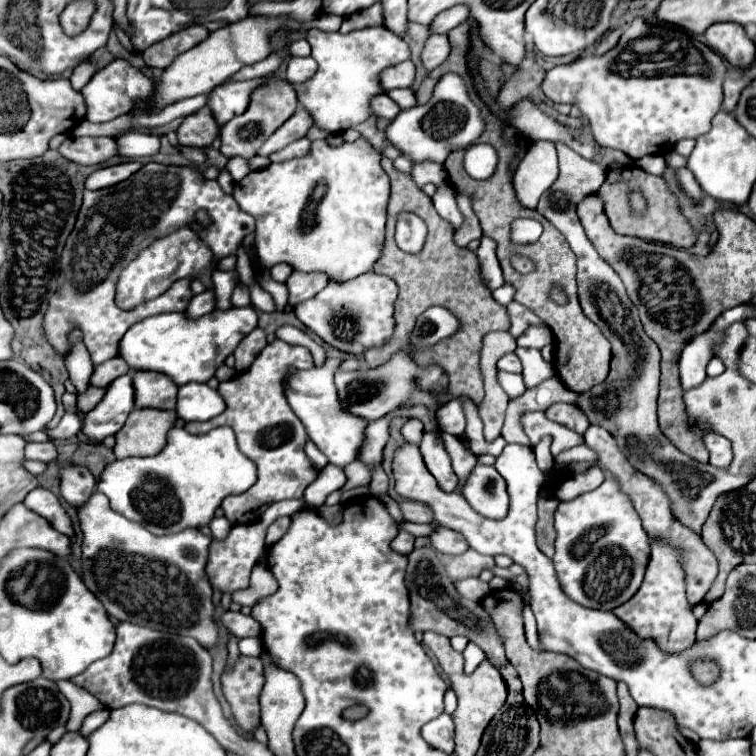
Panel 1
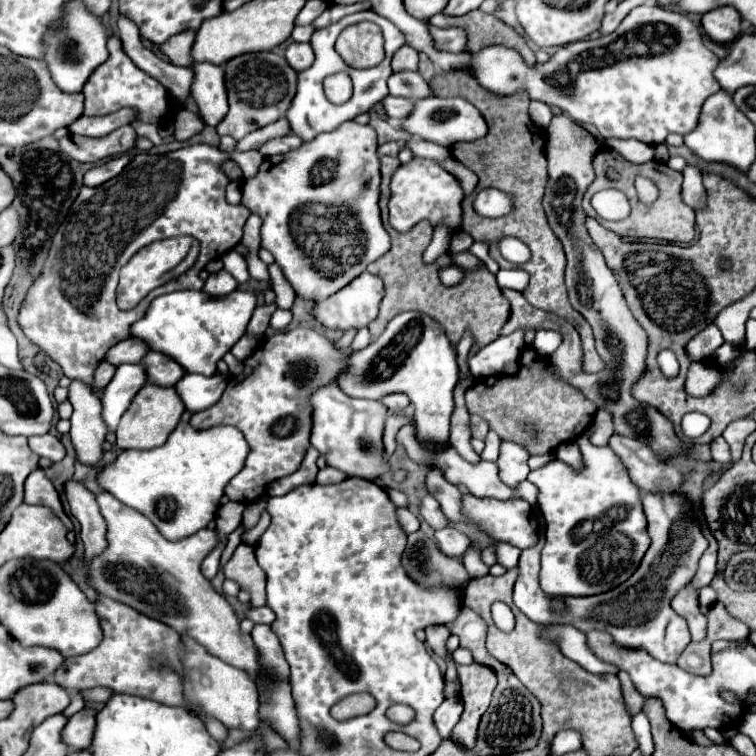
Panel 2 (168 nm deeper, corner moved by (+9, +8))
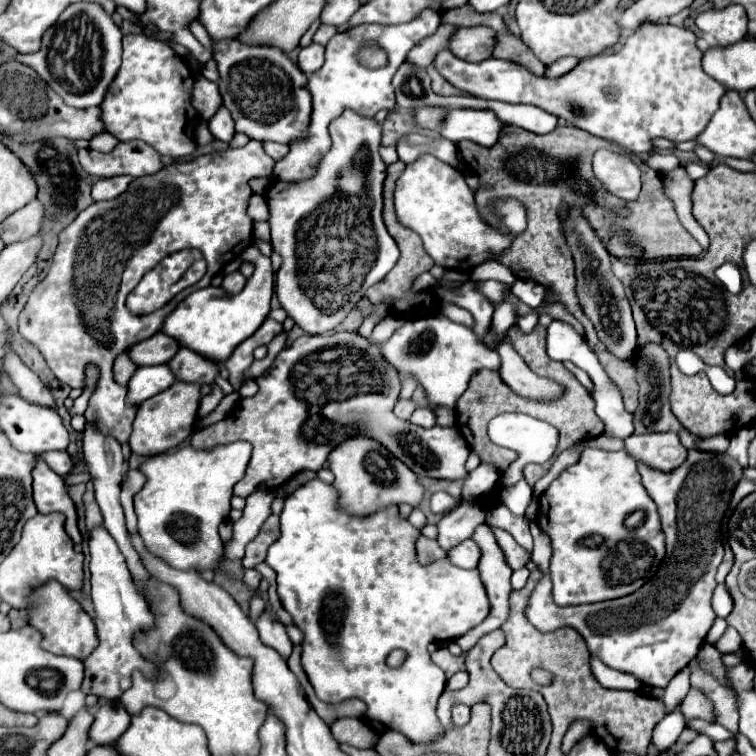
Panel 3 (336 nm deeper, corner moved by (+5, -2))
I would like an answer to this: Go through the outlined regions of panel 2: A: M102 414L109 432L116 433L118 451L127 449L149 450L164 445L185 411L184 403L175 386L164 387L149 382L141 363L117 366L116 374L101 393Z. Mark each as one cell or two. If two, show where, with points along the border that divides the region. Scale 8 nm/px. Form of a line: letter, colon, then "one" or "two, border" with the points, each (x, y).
A: two, border (148, 382), (137, 391), (121, 414), (116, 431)

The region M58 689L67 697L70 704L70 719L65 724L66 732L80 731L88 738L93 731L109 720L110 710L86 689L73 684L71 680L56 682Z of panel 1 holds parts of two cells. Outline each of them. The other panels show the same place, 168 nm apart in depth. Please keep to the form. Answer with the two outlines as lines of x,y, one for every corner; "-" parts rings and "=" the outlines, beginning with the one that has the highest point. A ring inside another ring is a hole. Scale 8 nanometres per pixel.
60,680
56,682
56,685
70,704
70,719
65,724
66,732
78,731
85,717
104,708
94,695
73,684
71,680
=
101,708
97,710
97,712
90,713
89,716
85,717
83,720
83,724
81,725
80,735
82,737
88,738
93,731
99,729
101,725
105,724
107,720
109,720
110,710
106,708

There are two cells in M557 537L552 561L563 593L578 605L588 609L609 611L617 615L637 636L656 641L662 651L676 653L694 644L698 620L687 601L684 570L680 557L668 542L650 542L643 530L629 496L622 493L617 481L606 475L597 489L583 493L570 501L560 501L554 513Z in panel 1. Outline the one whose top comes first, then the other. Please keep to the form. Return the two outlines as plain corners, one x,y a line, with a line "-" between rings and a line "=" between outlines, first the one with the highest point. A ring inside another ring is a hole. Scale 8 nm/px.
606,475
597,489
570,501
560,501
554,513
554,528
557,537
552,561
561,589
569,599
588,609
612,612
633,598
643,583
651,546
641,518
633,510
629,496
620,491
617,481
=
658,539
650,542
650,546
650,560
641,587
633,598
613,609
612,613
637,633
637,636
656,641
662,651
681,652
694,644
698,629
698,620
691,613
692,608
687,601
684,570
678,553
668,542

